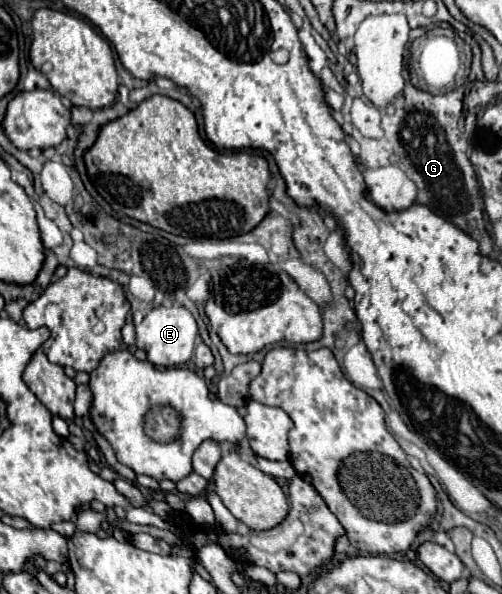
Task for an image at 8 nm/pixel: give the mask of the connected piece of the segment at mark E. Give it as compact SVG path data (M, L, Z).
M154 307L140 325L136 325L136 347L144 349L148 361L158 367L176 367L190 361L194 353L194 341L198 335L198 325L186 307Z

